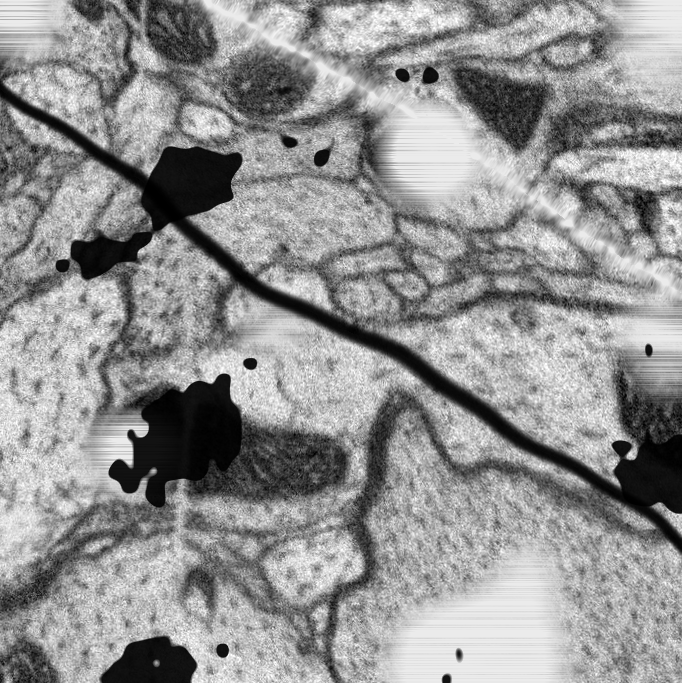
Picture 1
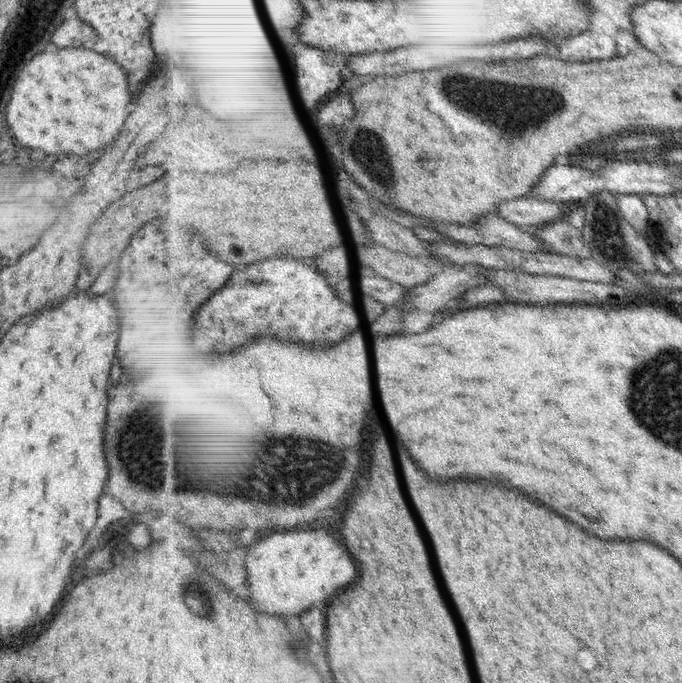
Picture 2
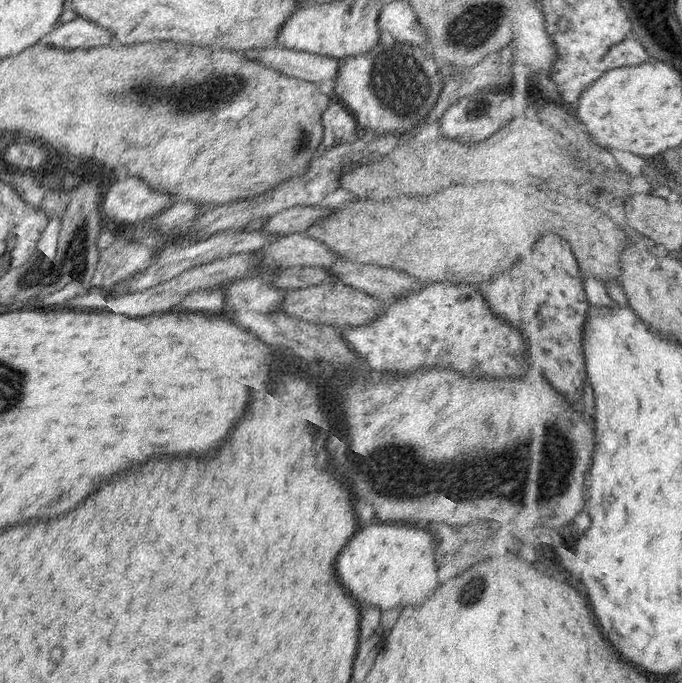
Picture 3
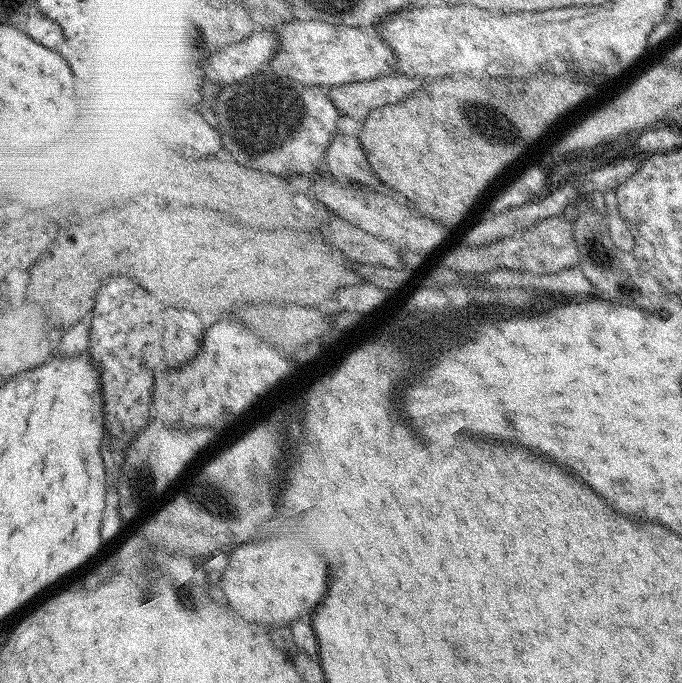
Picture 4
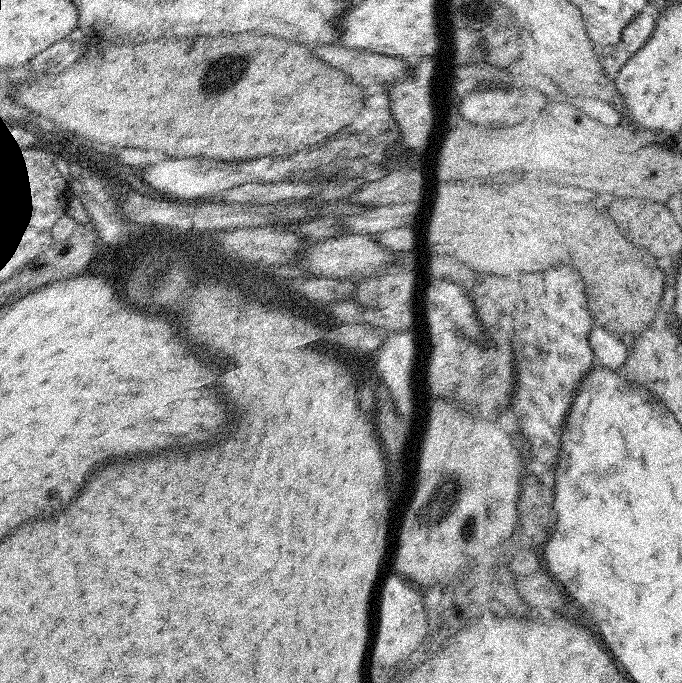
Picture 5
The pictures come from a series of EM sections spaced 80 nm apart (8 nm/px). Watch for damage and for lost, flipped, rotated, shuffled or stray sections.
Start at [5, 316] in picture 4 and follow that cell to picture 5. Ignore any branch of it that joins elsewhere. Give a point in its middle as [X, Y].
[659, 362]

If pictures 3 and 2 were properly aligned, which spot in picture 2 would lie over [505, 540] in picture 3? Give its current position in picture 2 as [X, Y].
[167, 551]

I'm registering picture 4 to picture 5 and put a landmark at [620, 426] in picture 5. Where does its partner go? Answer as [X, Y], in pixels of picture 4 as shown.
[42, 424]

